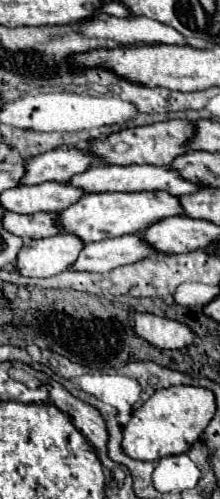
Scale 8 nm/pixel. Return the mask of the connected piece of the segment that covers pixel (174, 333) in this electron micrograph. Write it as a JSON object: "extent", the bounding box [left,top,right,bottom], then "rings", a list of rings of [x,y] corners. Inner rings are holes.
{"extent":[133,313,195,349],"rings":[[[137,313],[133,317],[133,327],[141,339],[149,341],[159,349],[181,349],[191,345],[195,339],[189,327],[177,321],[157,317],[157,315],[147,315],[147,313]]]}

